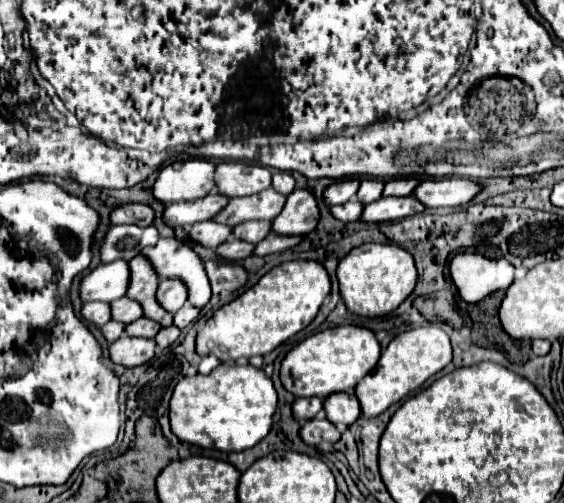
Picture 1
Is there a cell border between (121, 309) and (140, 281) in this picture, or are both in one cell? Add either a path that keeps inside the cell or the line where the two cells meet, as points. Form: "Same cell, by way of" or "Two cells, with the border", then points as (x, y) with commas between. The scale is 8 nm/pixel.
Two cells, with the border (126, 295), (129, 296), (130, 299), (137, 300), (137, 302), (141, 304), (141, 306), (143, 307), (144, 315)

